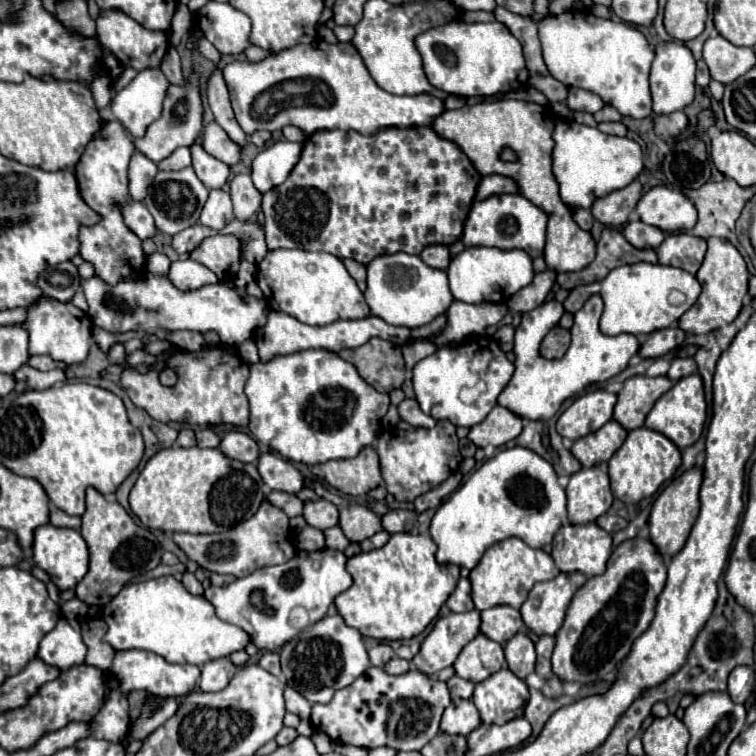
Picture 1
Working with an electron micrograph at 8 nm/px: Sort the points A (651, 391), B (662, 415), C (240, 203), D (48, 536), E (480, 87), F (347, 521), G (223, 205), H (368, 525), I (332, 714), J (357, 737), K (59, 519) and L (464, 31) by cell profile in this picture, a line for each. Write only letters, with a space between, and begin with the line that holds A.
A
B
C
D
E L
F H
G
I J
K

